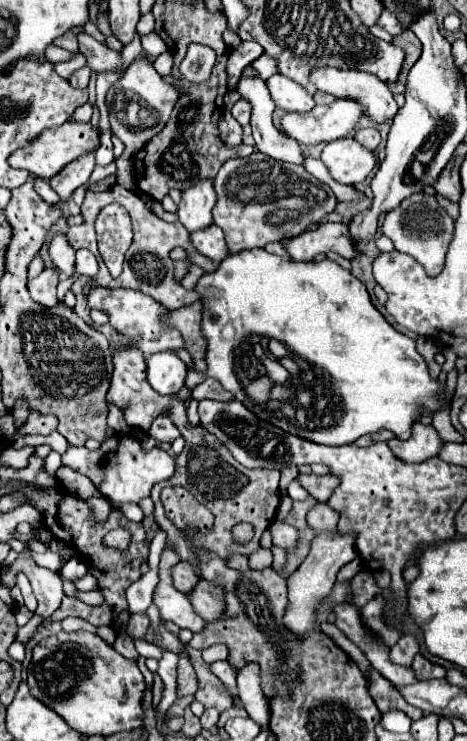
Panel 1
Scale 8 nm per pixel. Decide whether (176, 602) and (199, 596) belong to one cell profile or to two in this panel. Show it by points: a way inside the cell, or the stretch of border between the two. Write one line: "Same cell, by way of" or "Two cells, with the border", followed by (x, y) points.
Two cells, with the border (187, 594), (187, 597), (189, 598), (189, 601), (191, 602), (193, 609), (205, 621)

